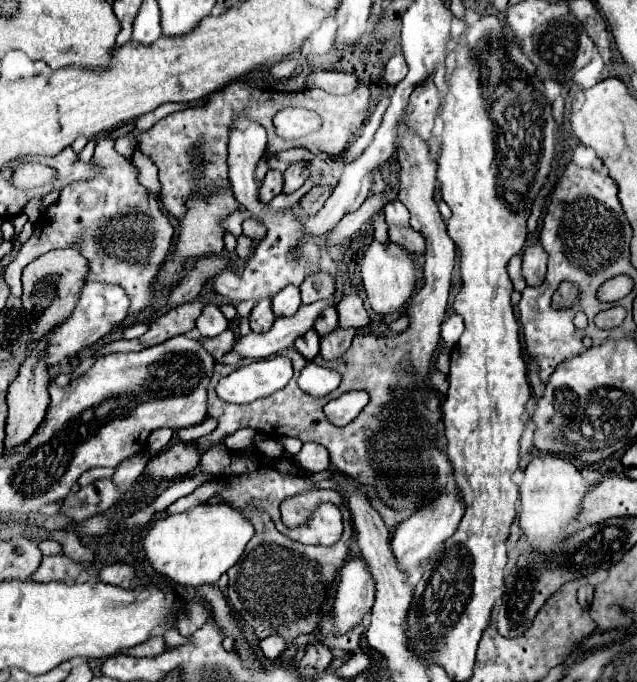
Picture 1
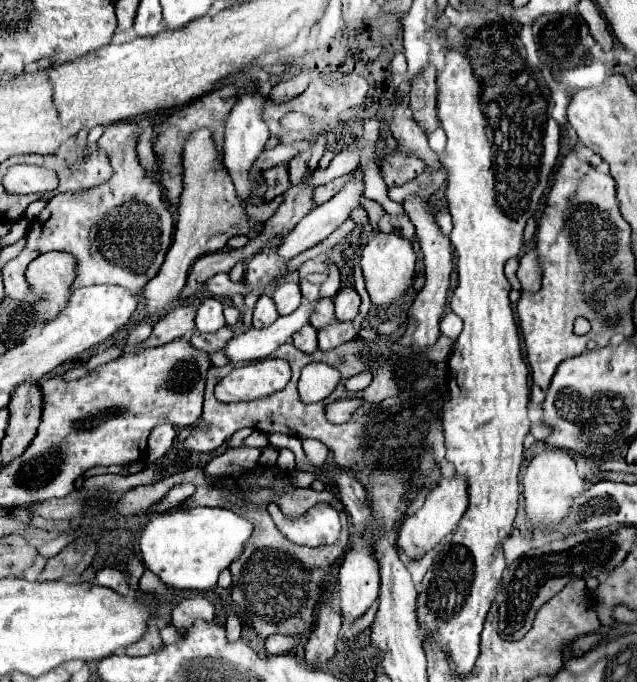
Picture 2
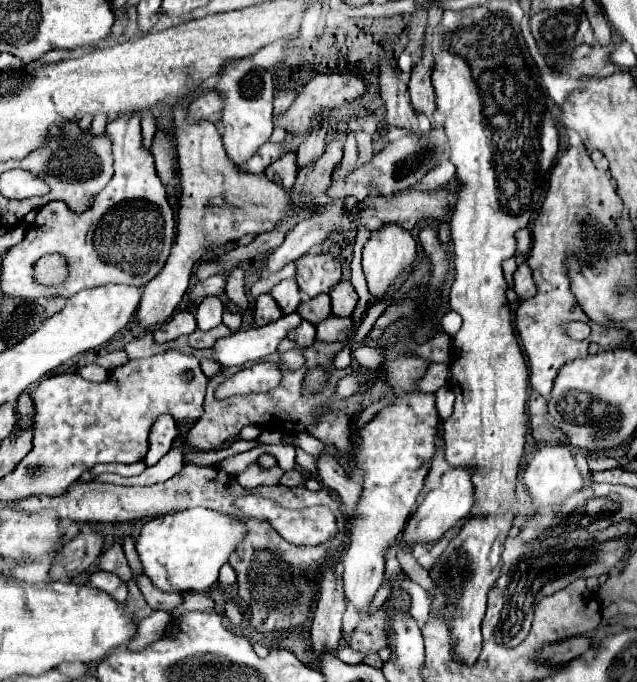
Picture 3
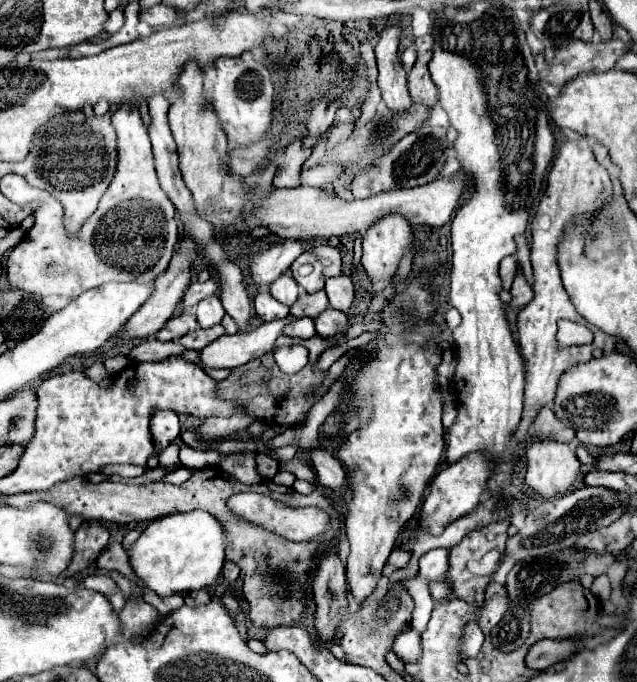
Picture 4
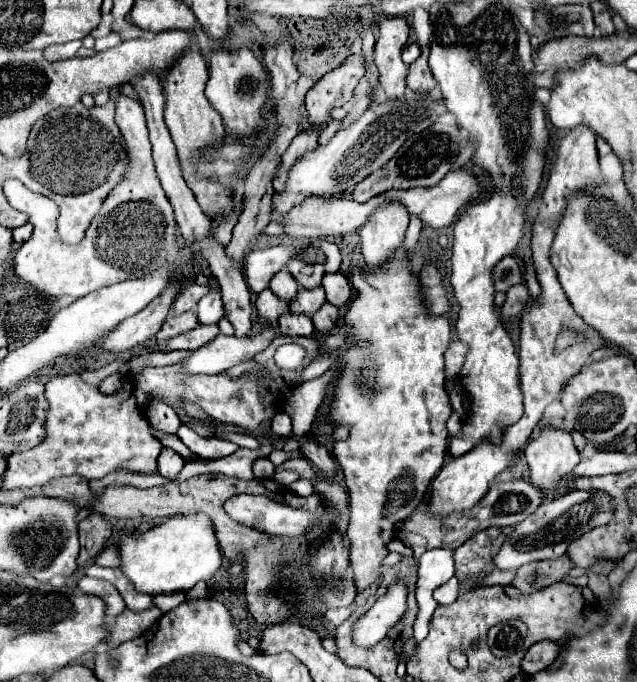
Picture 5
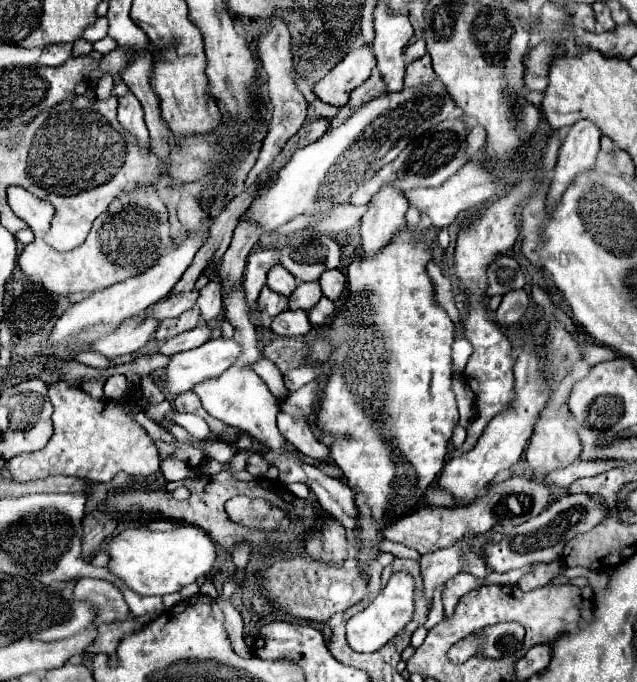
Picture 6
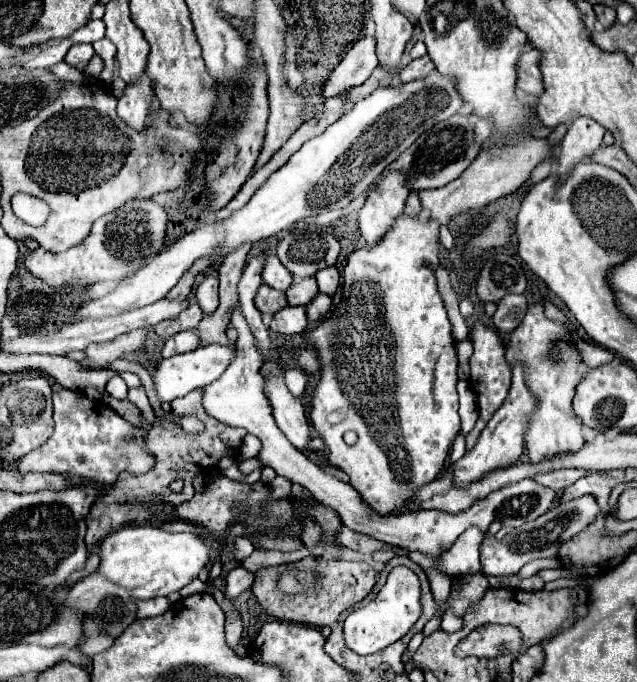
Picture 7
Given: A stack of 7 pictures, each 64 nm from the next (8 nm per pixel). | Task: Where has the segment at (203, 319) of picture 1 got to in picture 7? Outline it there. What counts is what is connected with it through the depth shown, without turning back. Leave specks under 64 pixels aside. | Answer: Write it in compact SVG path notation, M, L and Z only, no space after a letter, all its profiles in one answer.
M206 276L204 282L196 290L198 304L206 314L214 312L218 306L218 278L216 276Z

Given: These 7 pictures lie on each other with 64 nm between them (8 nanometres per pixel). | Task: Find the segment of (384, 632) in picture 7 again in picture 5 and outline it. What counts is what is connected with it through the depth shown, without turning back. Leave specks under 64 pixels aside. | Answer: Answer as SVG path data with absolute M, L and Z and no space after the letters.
M398 580L388 586L386 594L376 598L374 606L352 624L354 644L360 648L372 648L380 640L384 640L388 636L388 630L392 630L408 610L406 598L408 590L404 582Z

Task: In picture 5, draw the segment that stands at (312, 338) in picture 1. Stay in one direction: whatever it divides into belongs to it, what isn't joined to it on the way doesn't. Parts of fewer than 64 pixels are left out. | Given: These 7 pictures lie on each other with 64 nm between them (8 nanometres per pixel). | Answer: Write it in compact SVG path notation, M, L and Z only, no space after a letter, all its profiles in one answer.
M288 312L280 316L280 320L276 322L276 330L286 336L310 336L314 332L314 326L308 316Z

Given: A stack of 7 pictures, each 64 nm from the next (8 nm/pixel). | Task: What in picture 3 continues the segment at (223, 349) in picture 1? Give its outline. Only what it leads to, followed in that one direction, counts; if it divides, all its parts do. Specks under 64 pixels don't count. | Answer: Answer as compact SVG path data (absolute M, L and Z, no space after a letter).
M220 324L218 328L212 328L212 330L208 330L208 332L204 332L204 330L194 330L194 332L186 338L186 344L192 346L192 348L212 348L218 338L228 336L228 334L230 334L230 330L228 330L224 324Z

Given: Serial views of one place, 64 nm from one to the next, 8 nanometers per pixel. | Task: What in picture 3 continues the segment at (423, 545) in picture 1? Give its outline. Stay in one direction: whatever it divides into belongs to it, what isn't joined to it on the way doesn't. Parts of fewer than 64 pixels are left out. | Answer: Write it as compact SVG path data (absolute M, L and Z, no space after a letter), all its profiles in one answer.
M450 468L442 474L440 486L426 494L424 502L418 506L418 510L410 516L406 528L404 528L404 540L410 544L426 544L432 540L438 540L448 528L454 528L462 518L466 518L472 512L474 506L474 484L472 484L472 468Z

